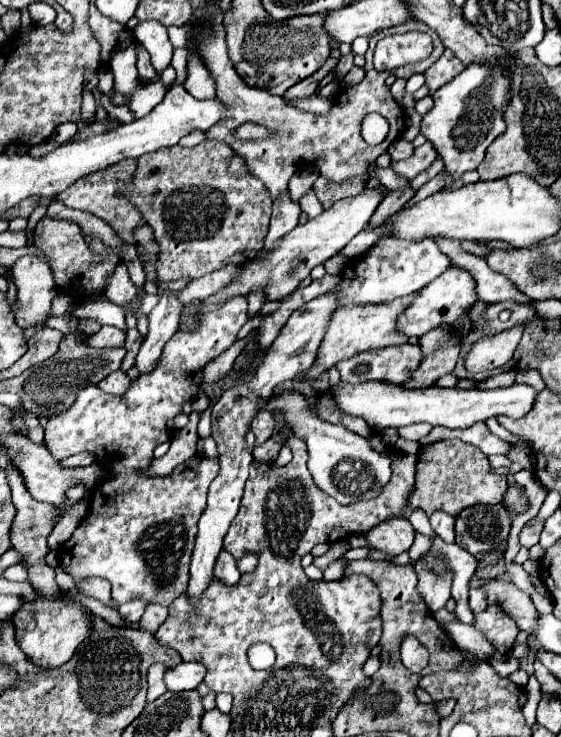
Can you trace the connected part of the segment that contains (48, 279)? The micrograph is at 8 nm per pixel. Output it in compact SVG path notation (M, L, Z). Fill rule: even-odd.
M20 257L12 265L12 275L20 303L16 323L22 329L44 325L50 317L50 305L56 295L56 283L50 267L40 257Z

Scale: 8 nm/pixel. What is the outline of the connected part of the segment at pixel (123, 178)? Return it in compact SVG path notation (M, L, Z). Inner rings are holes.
M124 159L122 163L116 163L116 165L110 165L98 173L92 173L84 179L78 179L78 183L70 185L66 191L62 191L62 195L58 195L56 199L62 201L64 205L68 205L70 209L82 209L82 211L88 211L100 219L104 219L116 233L118 237L122 237L124 241L128 243L136 243L134 241L134 229L144 225L144 219L142 215L130 205L126 203L126 199L120 195L120 189L124 183L130 183L132 175L134 175L134 169L136 169L136 161L134 159Z

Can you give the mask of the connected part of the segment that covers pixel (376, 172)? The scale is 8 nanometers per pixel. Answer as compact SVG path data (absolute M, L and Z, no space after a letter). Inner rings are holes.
M372 163L372 167L370 167L370 177L376 177L376 179L378 179L386 189L390 189L390 191L408 185L408 181L402 179L402 177L398 177L394 171L390 171L390 167L380 169L376 163Z

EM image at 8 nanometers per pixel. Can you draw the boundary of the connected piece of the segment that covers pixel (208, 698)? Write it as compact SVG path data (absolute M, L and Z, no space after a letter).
M202 683L200 687L198 687L198 691L200 691L200 699L202 699L202 703L204 703L204 709L206 711L210 711L210 709L214 709L216 707L216 693L206 685L206 683Z

